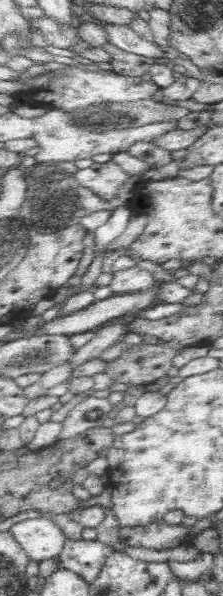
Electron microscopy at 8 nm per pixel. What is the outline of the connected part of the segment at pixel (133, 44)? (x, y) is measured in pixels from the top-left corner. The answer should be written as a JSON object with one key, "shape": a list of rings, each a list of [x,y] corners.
{"shape":[[[99,23],[99,25],[107,32],[109,42],[117,46],[117,48],[138,56],[163,61],[165,51],[163,51],[157,43],[152,43],[141,38],[129,25],[113,25],[106,23]]]}

